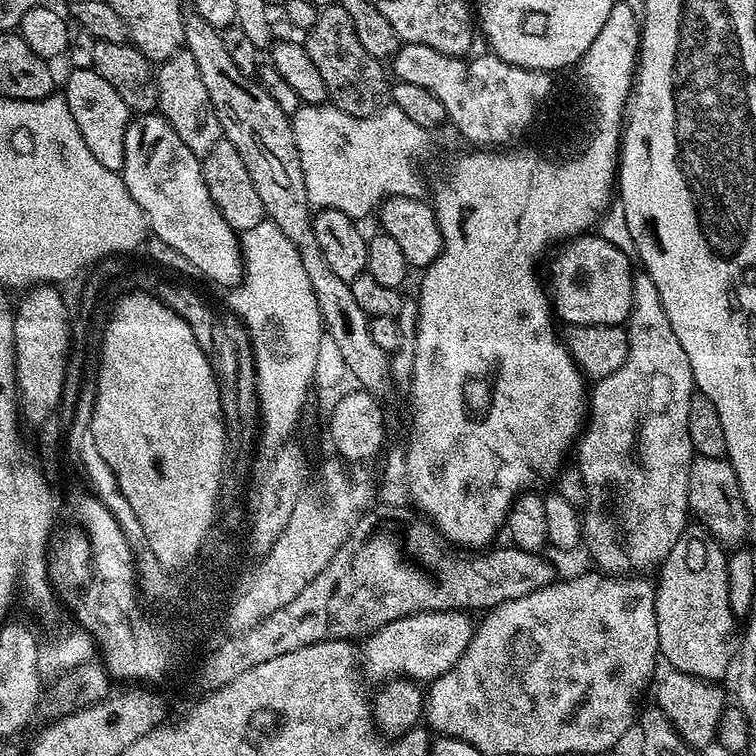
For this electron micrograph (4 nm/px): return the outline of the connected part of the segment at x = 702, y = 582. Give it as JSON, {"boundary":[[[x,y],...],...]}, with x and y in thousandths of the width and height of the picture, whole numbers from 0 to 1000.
{"boundary":[[[911,697],[892,717],[892,728],[872,747],[872,757],[873,767],[866,774],[873,868],[884,872],[896,889],[956,901],[976,868],[976,816],[966,807],[959,726],[930,697]]]}

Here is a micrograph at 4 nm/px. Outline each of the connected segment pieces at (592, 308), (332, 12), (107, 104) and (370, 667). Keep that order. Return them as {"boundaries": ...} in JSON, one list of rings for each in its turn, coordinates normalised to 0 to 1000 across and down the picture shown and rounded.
{"boundaries":[[[[792,310],[763,312],[747,321],[746,328],[730,344],[730,376],[728,370],[728,396],[734,417],[747,423],[747,430],[786,431],[787,429],[824,430],[836,414],[836,366],[839,353],[833,339],[798,316]]],[[[435,3],[431,9],[425,11],[421,29],[415,29],[415,34],[406,38],[403,48],[407,49],[401,49],[401,61],[411,81],[421,87],[440,139],[451,143],[458,151],[493,153],[515,136],[515,97],[509,86],[493,77],[489,66],[484,66],[484,61],[479,61],[468,40],[463,17],[450,4]]],[[[97,89],[85,111],[82,126],[87,140],[93,140],[93,151],[98,151],[98,161],[103,161],[103,172],[108,172],[108,183],[114,193],[119,193],[119,204],[135,220],[148,228],[159,228],[164,220],[164,194],[167,193],[167,175],[177,149],[161,135],[161,124],[135,103],[123,89]]],[[[618,808],[545,810],[526,817],[485,843],[479,857],[479,894],[483,901],[512,902],[538,897],[552,902],[570,902],[595,886],[622,854],[627,820]]]]}

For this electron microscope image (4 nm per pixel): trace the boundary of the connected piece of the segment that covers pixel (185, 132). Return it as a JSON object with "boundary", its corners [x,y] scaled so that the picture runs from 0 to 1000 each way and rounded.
{"boundary":[[[239,66],[224,79],[210,86],[206,98],[206,112],[212,126],[210,152],[235,177],[235,183],[262,208],[271,208],[283,198],[283,193],[294,184],[288,151],[278,135],[278,124],[272,124],[272,114],[267,108],[267,98],[262,98],[262,82],[257,82],[257,71]]]}

